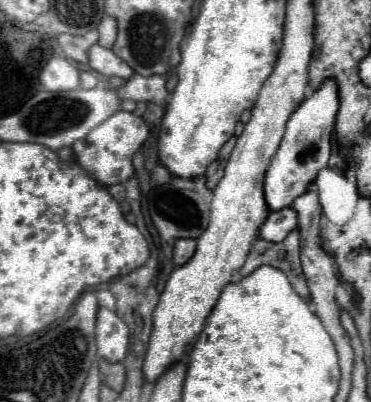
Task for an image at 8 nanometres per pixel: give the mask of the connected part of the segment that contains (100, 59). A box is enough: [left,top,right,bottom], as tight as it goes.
[88,44,134,78]

